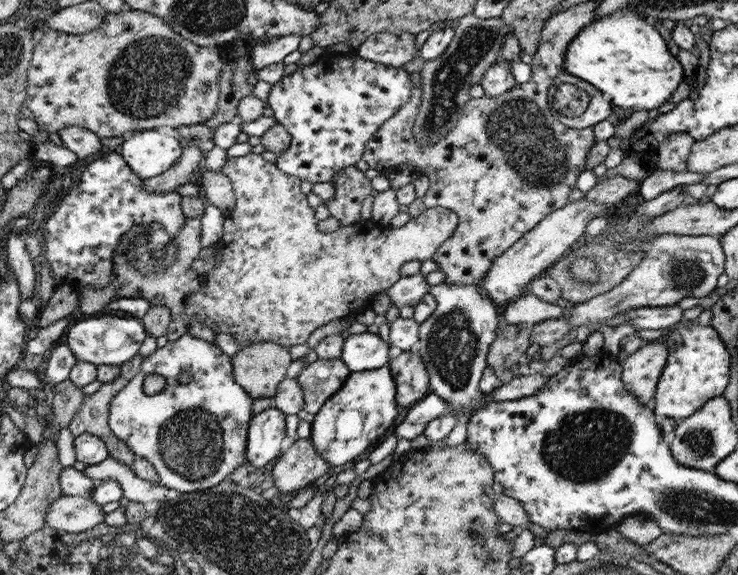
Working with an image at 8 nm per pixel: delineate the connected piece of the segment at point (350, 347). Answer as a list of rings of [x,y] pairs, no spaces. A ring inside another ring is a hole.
[[[373,328],[343,340],[342,362],[351,372],[386,367],[395,349],[385,342]]]

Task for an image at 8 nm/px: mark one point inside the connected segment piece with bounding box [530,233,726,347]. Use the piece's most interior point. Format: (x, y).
(674, 266)

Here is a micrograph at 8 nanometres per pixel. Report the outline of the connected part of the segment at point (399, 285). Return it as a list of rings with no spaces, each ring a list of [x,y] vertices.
[[[420,272],[414,276],[401,277],[386,292],[392,305],[396,305],[400,310],[403,306],[415,307],[430,288],[426,275]]]

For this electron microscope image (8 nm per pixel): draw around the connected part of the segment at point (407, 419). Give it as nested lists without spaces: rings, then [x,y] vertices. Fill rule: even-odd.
[[[430,393],[404,412],[394,435],[397,435],[399,439],[412,441],[418,435],[424,433],[426,426],[433,419],[439,418],[440,415],[452,414],[453,408],[451,408],[451,404],[445,402],[442,397]]]

